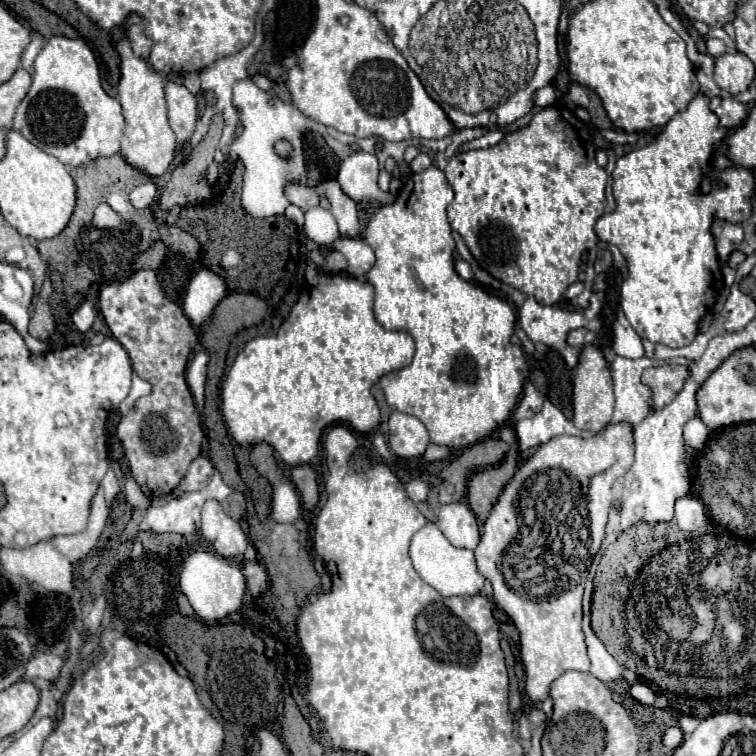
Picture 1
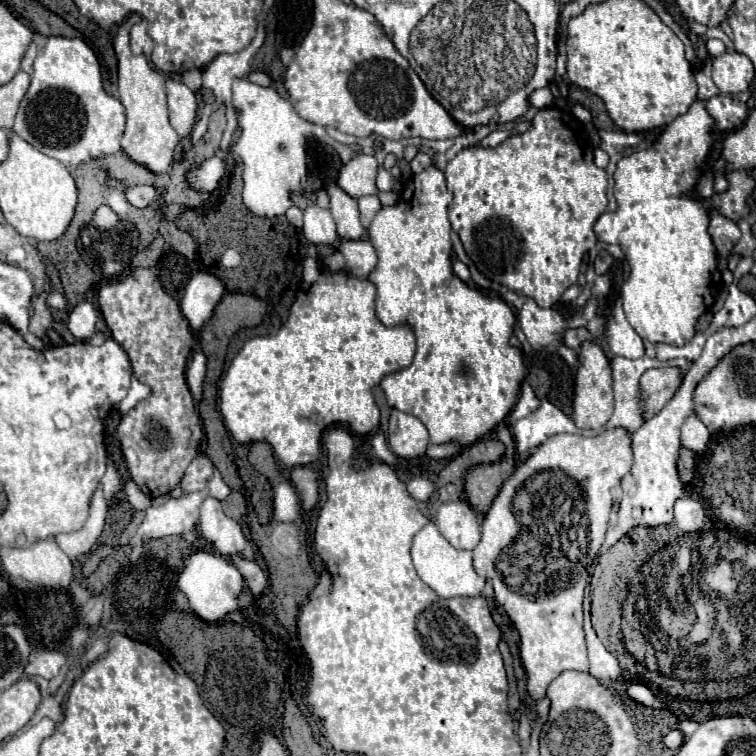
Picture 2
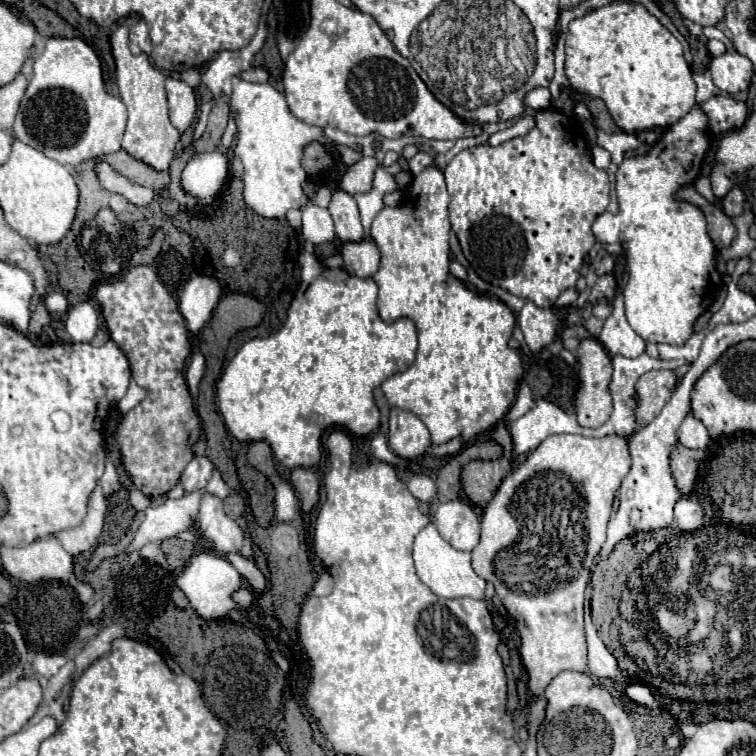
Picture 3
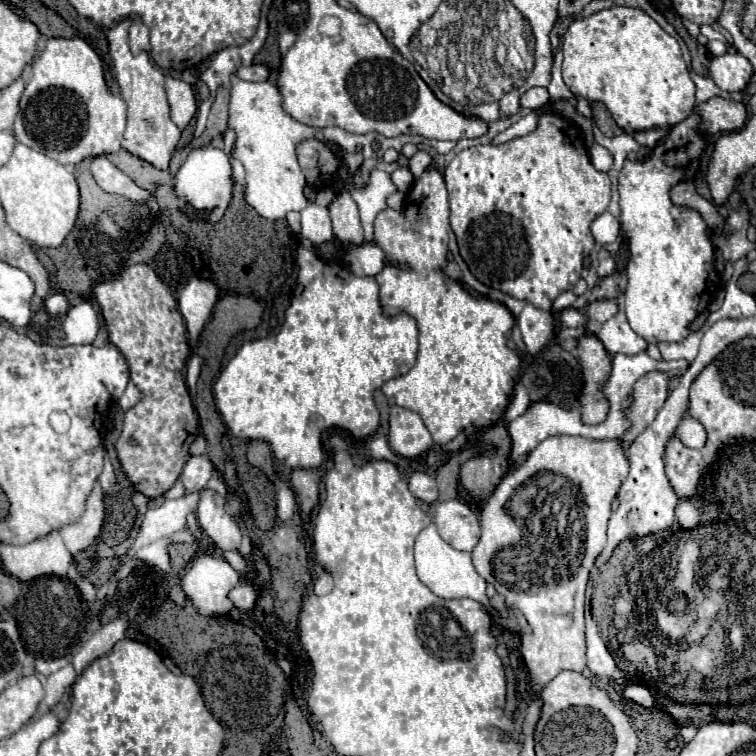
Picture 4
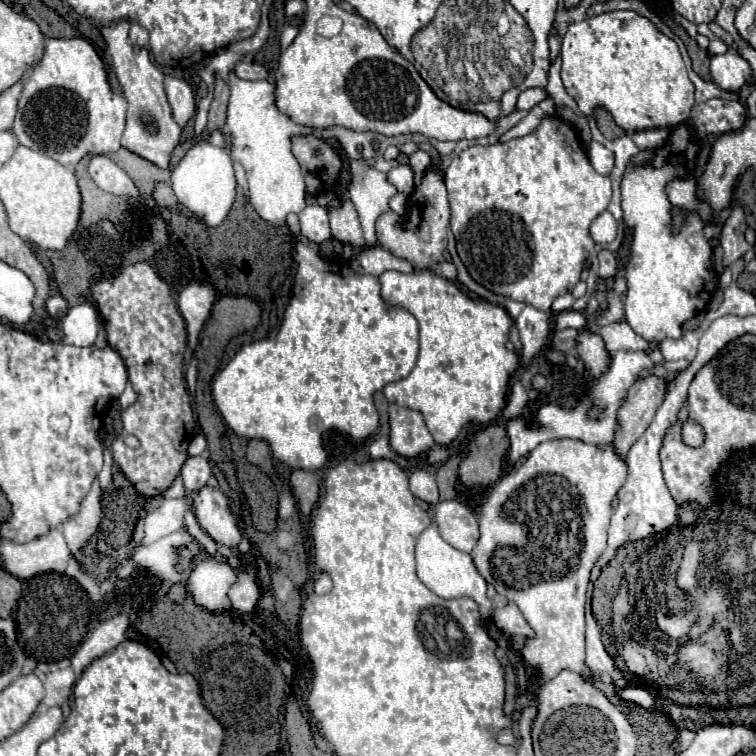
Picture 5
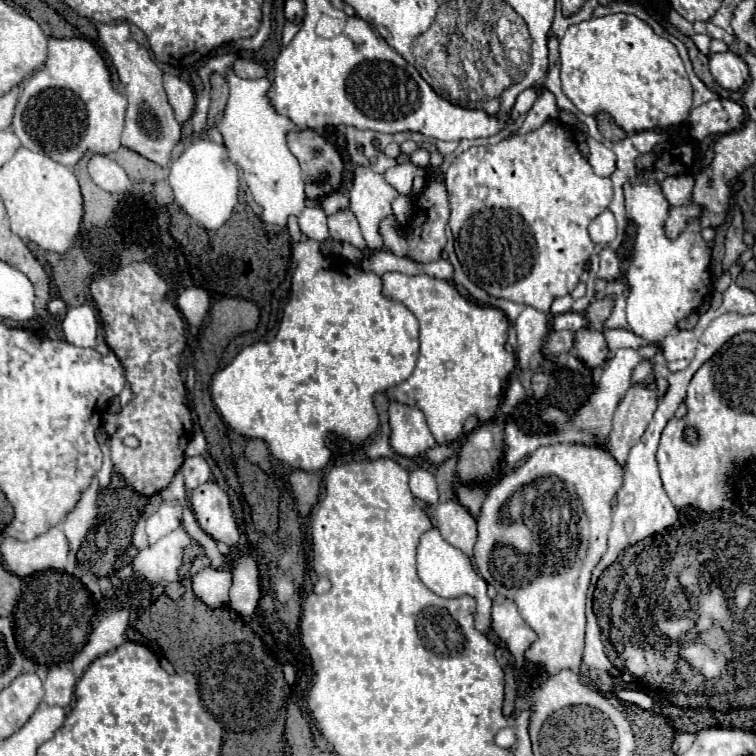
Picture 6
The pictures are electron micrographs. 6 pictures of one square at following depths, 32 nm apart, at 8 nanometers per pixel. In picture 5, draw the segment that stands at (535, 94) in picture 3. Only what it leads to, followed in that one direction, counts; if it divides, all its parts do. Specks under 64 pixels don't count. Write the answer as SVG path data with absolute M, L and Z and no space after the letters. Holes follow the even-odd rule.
M528 88L528 90L524 90L518 96L516 110L530 110L530 108L534 108L540 100L544 100L544 96L546 96L544 88Z

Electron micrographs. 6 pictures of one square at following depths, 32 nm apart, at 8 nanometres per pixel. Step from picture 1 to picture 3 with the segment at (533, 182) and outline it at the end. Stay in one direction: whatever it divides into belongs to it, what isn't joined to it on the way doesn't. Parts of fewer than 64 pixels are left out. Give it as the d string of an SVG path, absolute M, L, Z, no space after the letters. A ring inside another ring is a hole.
M552 108L548 110L540 110L536 112L536 128L532 132L528 132L526 136L520 138L512 138L500 146L474 146L474 148L466 148L460 154L454 156L454 160L446 166L444 176L446 176L446 186L450 192L450 222L452 222L452 230L458 236L462 254L466 256L466 260L470 262L470 266L474 268L474 272L488 284L492 286L500 286L504 290L508 290L510 294L518 296L518 298L526 298L530 302L534 302L538 308L552 308L556 298L568 290L574 288L578 276L580 276L580 268L584 262L584 256L594 248L596 240L592 234L592 222L606 210L608 202L610 202L610 180L608 174L604 170L598 170L592 164L592 154L590 154L590 146L584 138L582 128L574 122L576 118L570 118L562 112L556 112Z

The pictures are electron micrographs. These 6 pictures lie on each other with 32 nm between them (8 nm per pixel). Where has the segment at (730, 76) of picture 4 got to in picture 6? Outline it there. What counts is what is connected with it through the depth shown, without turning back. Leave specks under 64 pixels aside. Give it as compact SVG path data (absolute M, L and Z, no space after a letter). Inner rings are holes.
M730 50L710 56L710 72L714 80L730 92L738 92L748 80L748 66Z

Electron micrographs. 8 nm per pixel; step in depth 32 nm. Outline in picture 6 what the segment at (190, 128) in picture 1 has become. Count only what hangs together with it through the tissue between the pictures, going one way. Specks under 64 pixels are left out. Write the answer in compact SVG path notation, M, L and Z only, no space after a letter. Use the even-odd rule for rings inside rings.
M164 74L164 90L168 94L168 102L172 104L172 108L176 112L176 120L186 122L194 110L192 86L174 74Z

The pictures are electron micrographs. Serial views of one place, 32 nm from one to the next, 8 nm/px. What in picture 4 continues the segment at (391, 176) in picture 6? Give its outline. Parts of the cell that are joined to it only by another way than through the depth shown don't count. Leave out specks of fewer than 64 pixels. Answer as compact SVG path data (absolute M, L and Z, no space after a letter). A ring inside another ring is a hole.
M396 168L392 174L390 174L394 186L400 190L400 192L408 192L412 182L414 182L414 176L410 172L410 168Z

